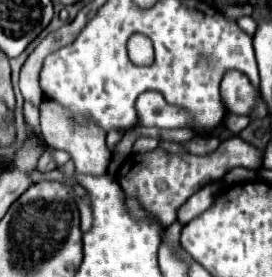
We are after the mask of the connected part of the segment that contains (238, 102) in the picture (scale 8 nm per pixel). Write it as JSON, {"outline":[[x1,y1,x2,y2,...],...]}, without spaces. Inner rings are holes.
{"outline":[[226,71,220,83,220,95,230,113,250,115,256,103,256,89,248,81,248,77,240,71]]}

